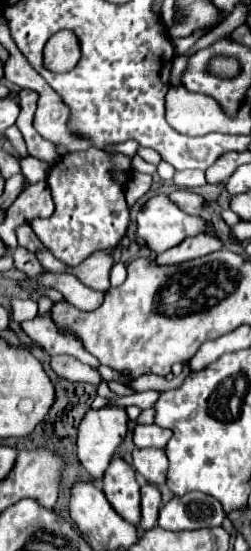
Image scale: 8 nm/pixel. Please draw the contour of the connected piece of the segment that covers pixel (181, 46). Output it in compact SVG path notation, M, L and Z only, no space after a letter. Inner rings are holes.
M196 30L191 36L182 38L182 39L175 39L172 40L172 43L175 47L176 54L181 55L186 53L190 47L194 45L198 39L200 39L203 35L208 33L209 30Z

